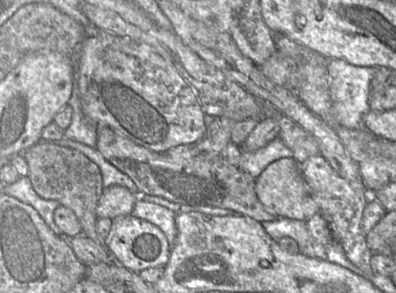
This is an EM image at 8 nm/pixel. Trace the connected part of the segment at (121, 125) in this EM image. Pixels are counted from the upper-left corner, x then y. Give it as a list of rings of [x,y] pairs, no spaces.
[[[93,24],[83,26],[84,40],[78,52],[78,87],[82,112],[95,126],[105,126],[133,143],[156,153],[205,137],[205,113],[194,88],[176,68],[145,43],[135,42]]]

